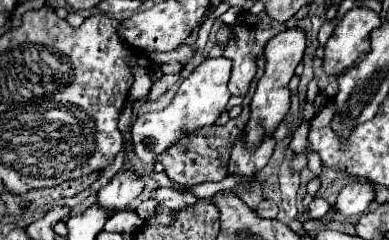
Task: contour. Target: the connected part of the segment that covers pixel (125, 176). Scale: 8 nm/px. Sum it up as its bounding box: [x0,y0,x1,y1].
[98,170,144,210]

